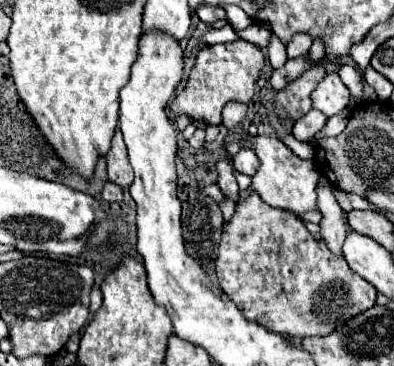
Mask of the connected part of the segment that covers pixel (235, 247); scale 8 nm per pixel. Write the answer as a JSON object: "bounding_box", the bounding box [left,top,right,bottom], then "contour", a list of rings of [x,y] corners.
{"bounding_box":[215,192,377,340],"contour":[[[251,192],[245,202],[237,204],[233,218],[225,224],[215,272],[223,292],[249,320],[257,320],[261,326],[279,334],[289,334],[295,340],[329,334],[339,322],[375,306],[377,296],[375,288],[365,278],[355,274],[343,258],[333,256],[323,240],[311,236],[303,220],[265,204],[255,192]]]}

